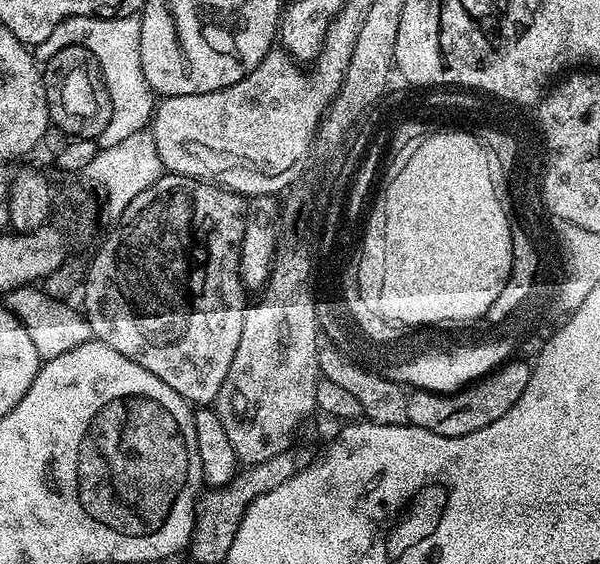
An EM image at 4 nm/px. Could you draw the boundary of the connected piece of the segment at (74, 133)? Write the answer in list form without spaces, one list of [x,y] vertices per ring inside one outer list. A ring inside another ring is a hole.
[[[78,45],[63,47],[63,51],[55,51],[51,59],[44,62],[43,76],[45,94],[49,108],[49,120],[52,128],[62,129],[66,138],[92,137],[97,139],[111,118],[111,99],[104,85],[101,67],[87,51]]]

